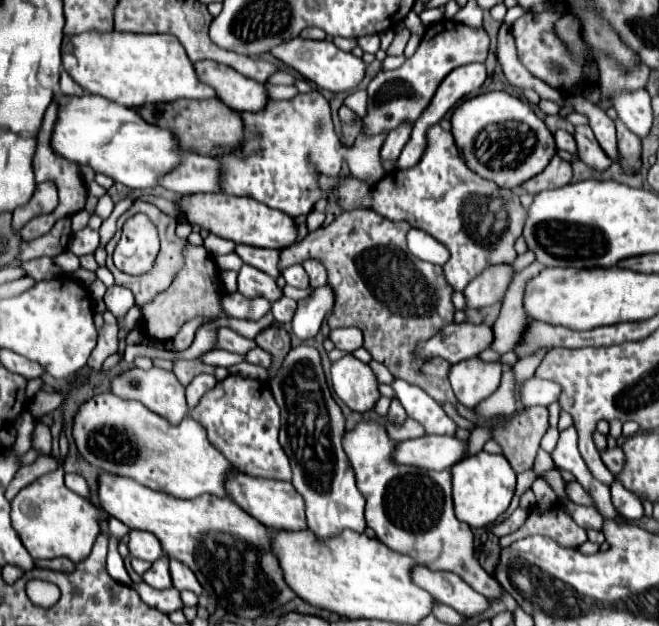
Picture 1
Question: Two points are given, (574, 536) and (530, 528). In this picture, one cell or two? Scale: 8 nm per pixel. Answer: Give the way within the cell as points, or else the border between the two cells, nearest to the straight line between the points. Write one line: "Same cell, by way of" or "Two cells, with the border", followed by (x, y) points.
Same cell, by way of (553, 529)

